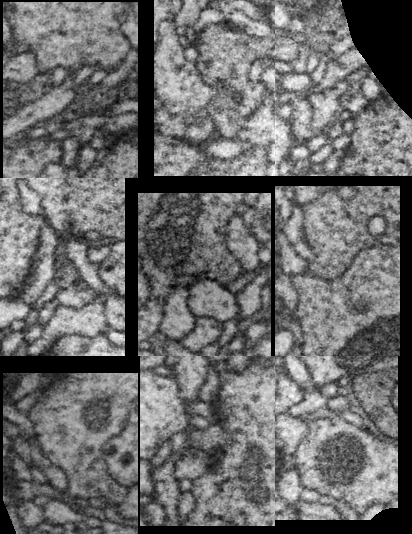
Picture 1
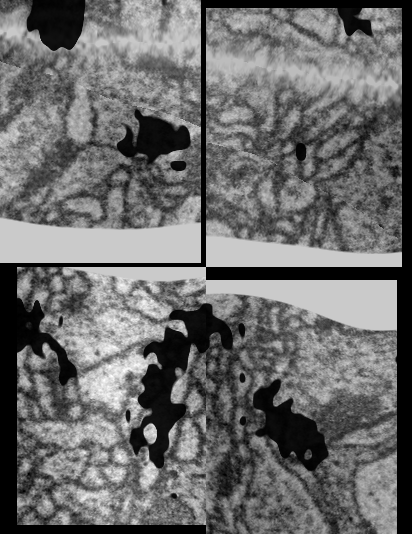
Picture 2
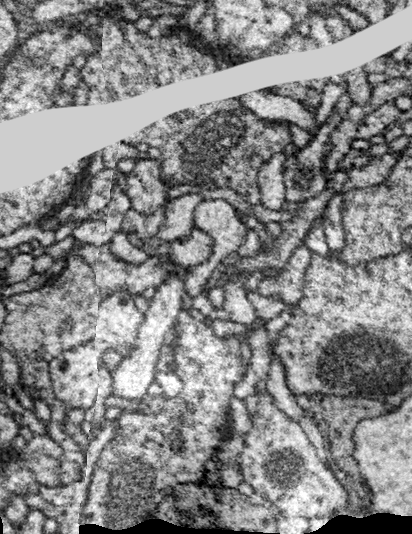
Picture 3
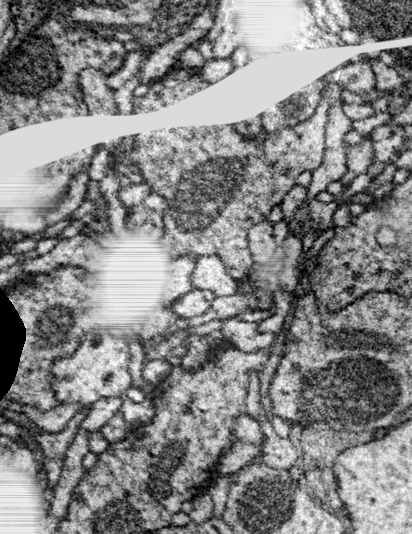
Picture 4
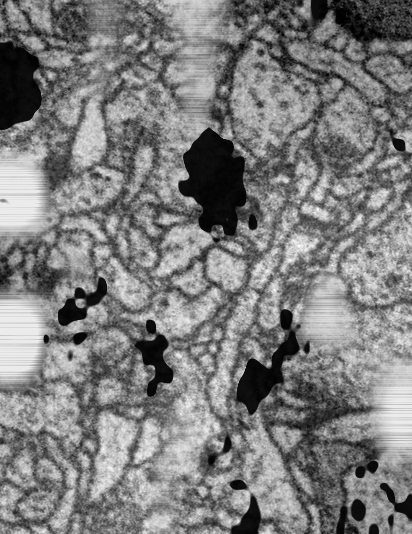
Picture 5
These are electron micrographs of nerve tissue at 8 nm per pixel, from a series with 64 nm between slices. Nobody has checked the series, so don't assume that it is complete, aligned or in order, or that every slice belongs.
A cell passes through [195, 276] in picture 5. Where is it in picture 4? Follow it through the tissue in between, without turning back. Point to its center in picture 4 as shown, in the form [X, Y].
[199, 301]

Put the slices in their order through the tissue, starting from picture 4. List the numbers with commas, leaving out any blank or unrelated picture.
4, 1, 3, 2, 5

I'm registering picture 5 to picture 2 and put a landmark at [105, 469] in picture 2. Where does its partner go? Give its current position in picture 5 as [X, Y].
[62, 461]

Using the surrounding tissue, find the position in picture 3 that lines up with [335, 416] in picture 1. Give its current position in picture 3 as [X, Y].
[295, 425]

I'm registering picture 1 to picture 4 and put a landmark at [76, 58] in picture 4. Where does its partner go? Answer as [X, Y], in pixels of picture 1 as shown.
[27, 167]

